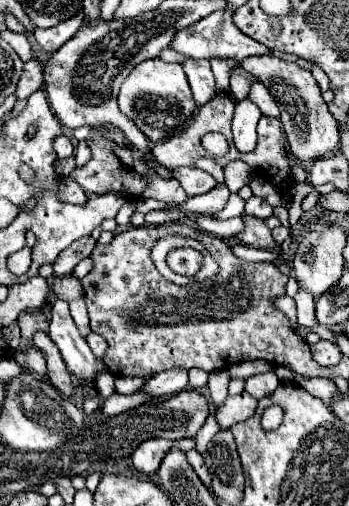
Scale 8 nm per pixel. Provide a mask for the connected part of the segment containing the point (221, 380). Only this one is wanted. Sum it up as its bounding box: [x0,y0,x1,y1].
[208,370,228,406]

